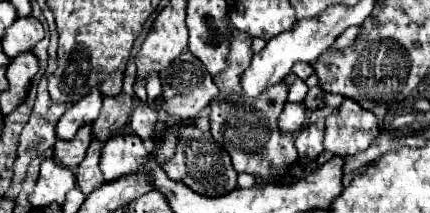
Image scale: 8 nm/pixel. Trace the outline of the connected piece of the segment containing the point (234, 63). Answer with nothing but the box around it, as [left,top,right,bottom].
[209,16,297,180]

